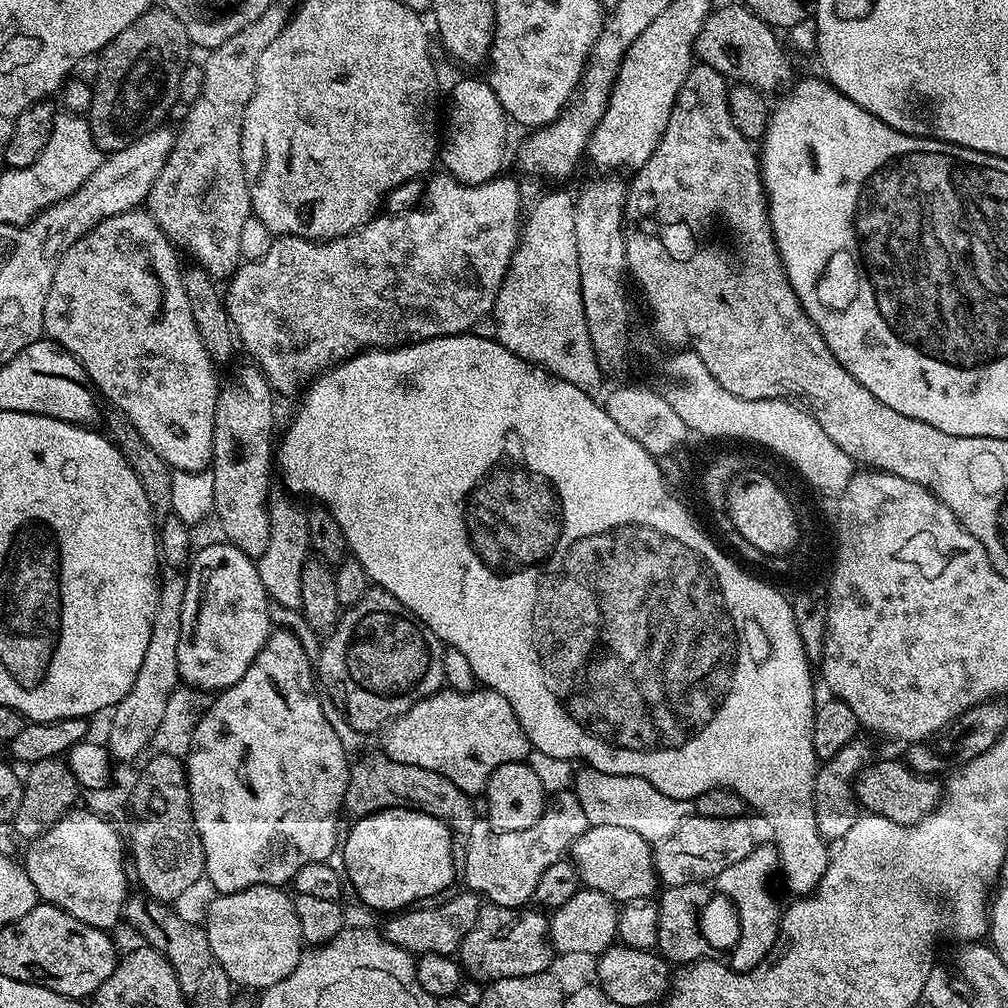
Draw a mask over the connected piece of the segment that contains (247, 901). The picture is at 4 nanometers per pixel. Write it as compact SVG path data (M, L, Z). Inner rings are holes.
M259 884L242 891L221 893L210 906L204 923L207 941L210 942L210 948L219 964L226 970L227 976L239 987L242 985L263 990L276 985L293 973L304 953L301 926L293 904L294 898L284 891L286 890L277 885Z

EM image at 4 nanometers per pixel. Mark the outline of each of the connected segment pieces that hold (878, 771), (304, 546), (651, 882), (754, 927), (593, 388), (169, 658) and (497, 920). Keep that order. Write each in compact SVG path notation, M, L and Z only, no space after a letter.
M903 759L869 763L856 778L856 801L865 813L890 818L899 824L917 824L940 805L942 784L939 779L920 776L910 770Z
M287 495L271 501L268 509L270 518L270 542L266 542L266 550L256 560L258 578L268 591L269 601L273 605L281 604L281 609L299 609L302 602L302 566L310 559L308 546L308 514L299 508Z
M594 825L584 831L575 842L572 843L570 859L576 865L576 873L580 876L581 885L585 888L593 888L602 894L606 894L611 900L623 902L630 898L655 897L658 892L658 877L654 858L652 857L653 845L640 834L625 827Z
M760 842L746 858L742 858L742 862L734 862L734 866L729 866L722 870L722 874L716 876L715 891L730 898L730 902L734 902L738 910L740 937L736 945L730 949L730 967L734 972L754 970L768 958L773 946L776 945L782 915L782 904L776 901L775 888L779 871L780 853L777 852L775 844Z
M551 189L544 195L534 212L526 218L521 231L521 241L517 244L516 252L511 258L511 266L495 299L492 319L494 318L496 330L495 339L516 357L546 369L563 381L570 382L586 395L596 398L599 397L606 378L597 364L590 342L585 307L582 306L578 244L574 229L575 201L575 197L571 197L566 191Z
M170 572L160 583L158 606L155 607L154 622L151 623L149 645L134 680L130 693L112 712L109 740L106 746L113 759L130 760L151 745L154 734L162 722L166 703L180 682L178 670L178 641L181 637L182 602L185 601L187 577L180 572Z
M488 904L480 909L480 921L460 943L458 963L476 980L491 982L501 978L522 978L549 971L554 959L552 941L548 938L549 917L532 906L500 908Z

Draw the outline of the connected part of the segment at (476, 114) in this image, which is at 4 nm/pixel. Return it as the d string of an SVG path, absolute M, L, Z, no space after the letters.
M464 78L451 94L446 136L440 146L440 162L449 175L468 185L480 185L495 179L503 171L506 158L506 122L508 116L492 87L485 79Z

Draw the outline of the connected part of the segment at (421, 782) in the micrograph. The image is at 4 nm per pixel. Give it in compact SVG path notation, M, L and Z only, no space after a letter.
M375 750L369 756L361 755L360 761L348 769L348 785L344 795L343 811L352 818L372 816L391 808L413 808L441 820L451 830L453 837L466 838L478 819L478 812L472 809L473 797L466 795L450 778L434 770L422 770L422 766L406 766L406 762L394 762L383 751Z

